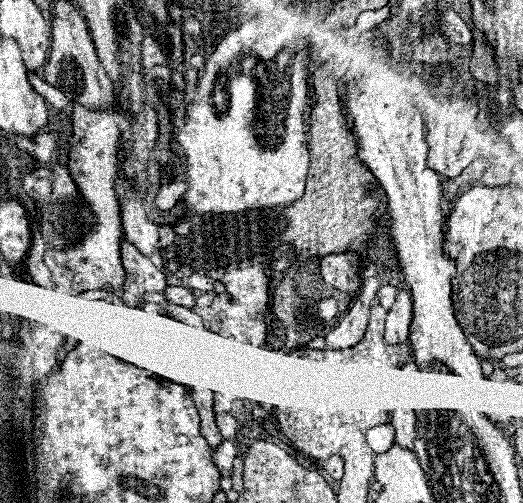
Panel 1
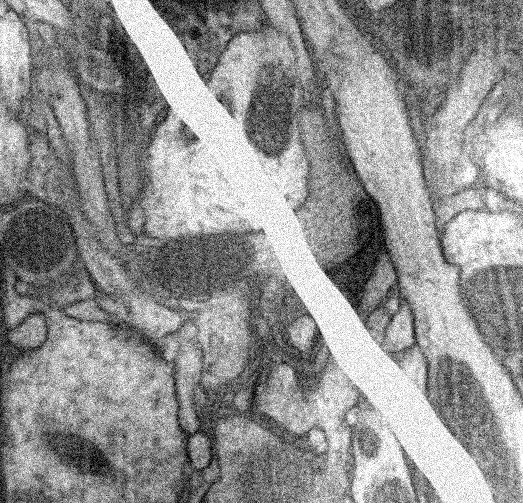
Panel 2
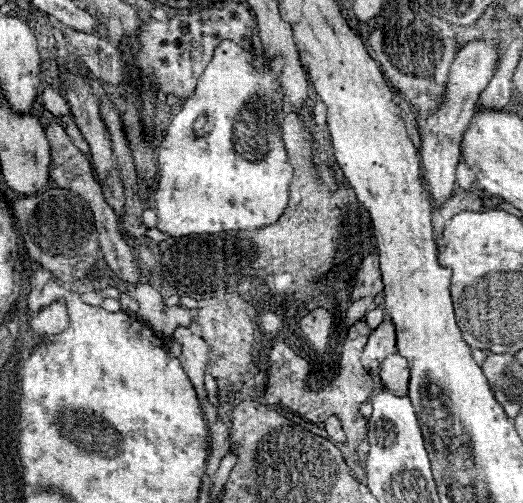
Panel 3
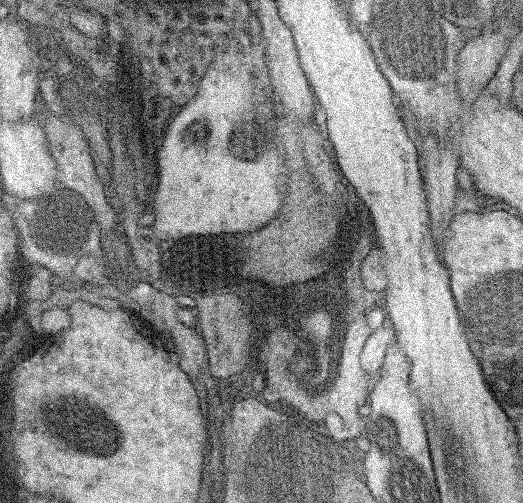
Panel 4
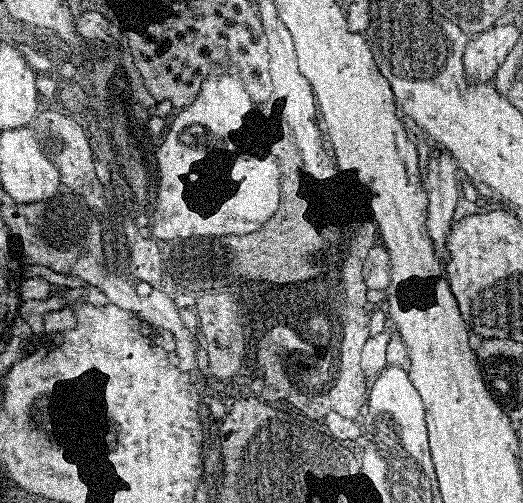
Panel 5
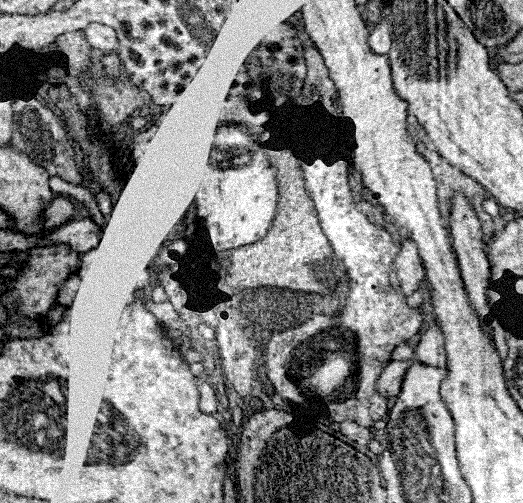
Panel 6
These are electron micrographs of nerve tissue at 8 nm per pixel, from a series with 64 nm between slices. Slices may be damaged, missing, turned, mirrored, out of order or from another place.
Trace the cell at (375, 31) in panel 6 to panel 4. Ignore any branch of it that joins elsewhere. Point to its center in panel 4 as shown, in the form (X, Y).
(363, 6)

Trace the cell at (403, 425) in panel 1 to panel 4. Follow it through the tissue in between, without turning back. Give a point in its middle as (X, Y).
(395, 364)

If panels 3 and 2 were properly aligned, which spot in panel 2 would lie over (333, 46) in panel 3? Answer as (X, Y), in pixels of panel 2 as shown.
(340, 42)

